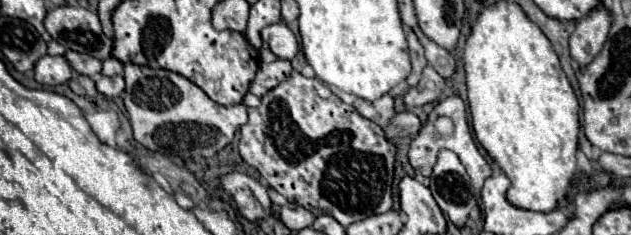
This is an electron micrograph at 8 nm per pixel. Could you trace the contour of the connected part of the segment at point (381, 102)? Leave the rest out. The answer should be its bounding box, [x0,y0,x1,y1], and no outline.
[353,94,395,128]

